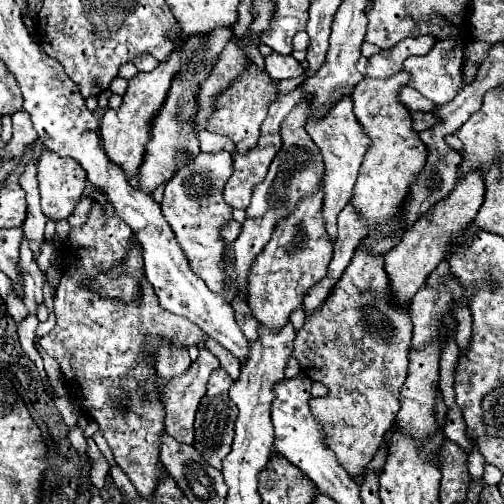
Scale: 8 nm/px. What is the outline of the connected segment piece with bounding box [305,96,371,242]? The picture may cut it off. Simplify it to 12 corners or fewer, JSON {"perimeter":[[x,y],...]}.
{"perimeter":[[345,96],[305,126],[325,160],[323,220],[331,242],[369,134]]}

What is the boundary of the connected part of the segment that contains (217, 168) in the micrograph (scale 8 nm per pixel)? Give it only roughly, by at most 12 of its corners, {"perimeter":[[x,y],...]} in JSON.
{"perimeter":[[225,150],[199,152],[165,186],[163,216],[191,270],[225,290],[233,218]]}

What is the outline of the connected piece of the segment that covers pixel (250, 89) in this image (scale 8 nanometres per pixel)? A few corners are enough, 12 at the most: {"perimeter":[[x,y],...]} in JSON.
{"perimeter":[[249,64],[217,100],[209,132],[249,152],[277,82]]}

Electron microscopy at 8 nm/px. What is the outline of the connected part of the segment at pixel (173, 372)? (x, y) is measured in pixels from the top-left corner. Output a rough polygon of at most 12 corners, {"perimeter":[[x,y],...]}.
{"perimeter":[[163,344],[157,356],[157,376],[169,382],[191,366],[185,348]]}

